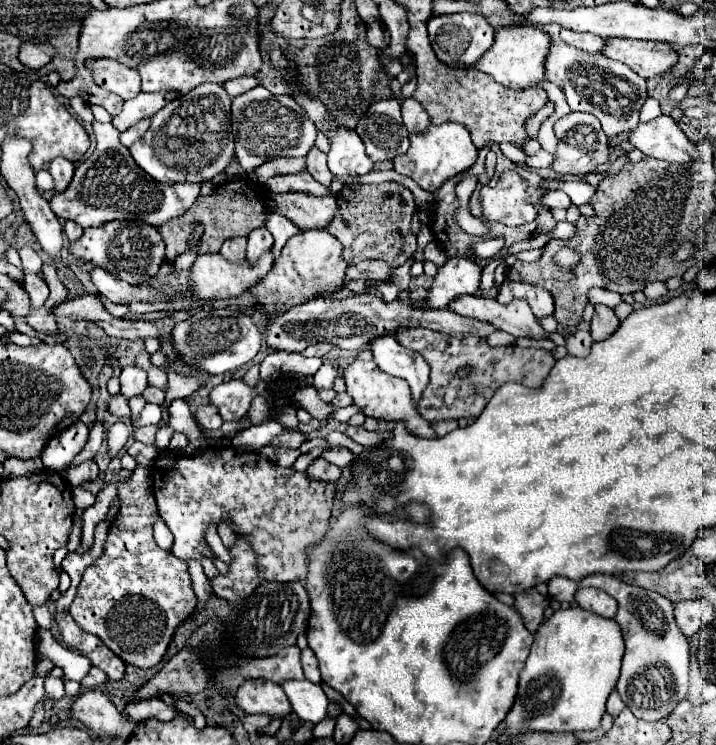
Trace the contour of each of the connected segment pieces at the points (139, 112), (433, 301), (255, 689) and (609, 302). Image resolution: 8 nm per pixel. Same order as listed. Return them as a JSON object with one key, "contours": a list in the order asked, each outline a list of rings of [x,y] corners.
{"contours":[[[[141,92],[139,96],[127,100],[123,104],[121,114],[113,116],[111,122],[113,122],[113,126],[119,132],[123,132],[123,130],[135,126],[139,120],[151,118],[155,112],[159,112],[173,98],[177,98],[175,92],[159,92],[159,94],[145,94],[145,92]]],[[[449,258],[427,288],[427,296],[415,302],[417,308],[447,308],[451,300],[475,294],[481,280],[481,266],[471,258]]],[[[249,680],[239,686],[237,704],[247,714],[265,714],[281,720],[291,714],[291,704],[283,688],[269,680]]],[[[595,287],[589,292],[589,302],[593,302],[594,305],[603,304],[609,308],[615,308],[622,302],[622,298],[619,293]]]]}

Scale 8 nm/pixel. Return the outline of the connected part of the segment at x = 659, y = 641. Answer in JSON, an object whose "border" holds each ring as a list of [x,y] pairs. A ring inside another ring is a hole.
{"border":[[[587,576],[581,586],[595,586],[619,604],[615,622],[621,626],[625,638],[623,668],[617,682],[617,692],[629,710],[641,720],[661,720],[671,714],[671,710],[687,696],[689,686],[689,642],[679,632],[673,618],[673,602],[665,596],[645,590],[633,584],[625,584],[615,576]]]}

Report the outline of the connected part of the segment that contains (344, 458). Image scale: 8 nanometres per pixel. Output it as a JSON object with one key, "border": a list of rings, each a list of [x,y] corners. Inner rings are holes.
{"border":[[[336,448],[333,450],[324,450],[321,458],[343,469],[353,463],[354,455],[346,448]]]}

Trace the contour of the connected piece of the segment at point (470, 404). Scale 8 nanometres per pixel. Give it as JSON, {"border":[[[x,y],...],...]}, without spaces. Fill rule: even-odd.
{"border":[[[399,328],[395,334],[399,344],[423,354],[431,366],[431,380],[421,396],[419,414],[425,420],[447,420],[447,418],[477,418],[495,390],[505,382],[519,382],[529,388],[539,388],[549,376],[555,358],[549,350],[521,348],[521,346],[489,346],[483,338],[451,338],[427,328]],[[461,366],[471,366],[467,378],[457,378],[455,372]]]}

